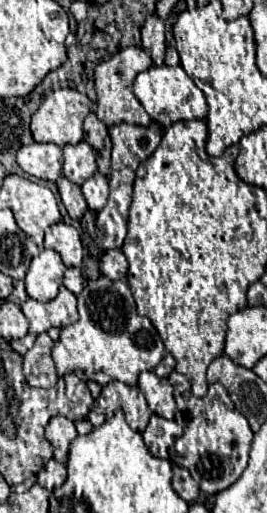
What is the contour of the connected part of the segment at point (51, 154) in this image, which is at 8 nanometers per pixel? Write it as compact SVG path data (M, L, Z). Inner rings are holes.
M30 144L18 150L20 168L40 180L56 182L62 174L62 150L56 144Z

